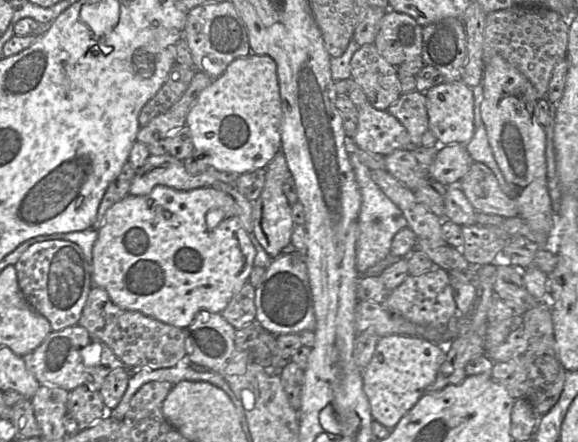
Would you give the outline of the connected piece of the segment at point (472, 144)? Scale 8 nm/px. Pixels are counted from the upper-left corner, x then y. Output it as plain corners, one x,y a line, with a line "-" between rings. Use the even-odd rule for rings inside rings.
483,84
471,88
474,95
474,134
465,145
466,149
475,162
486,165
495,175
502,192
511,198
511,188
506,182
490,147
487,131
481,118
480,106
483,101

